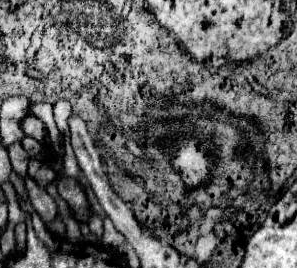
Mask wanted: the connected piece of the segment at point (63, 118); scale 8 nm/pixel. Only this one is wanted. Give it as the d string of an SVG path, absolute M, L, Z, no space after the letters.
M60 100L54 104L54 120L62 134L68 134L68 116L70 114L72 114L72 108L70 108L68 100Z

